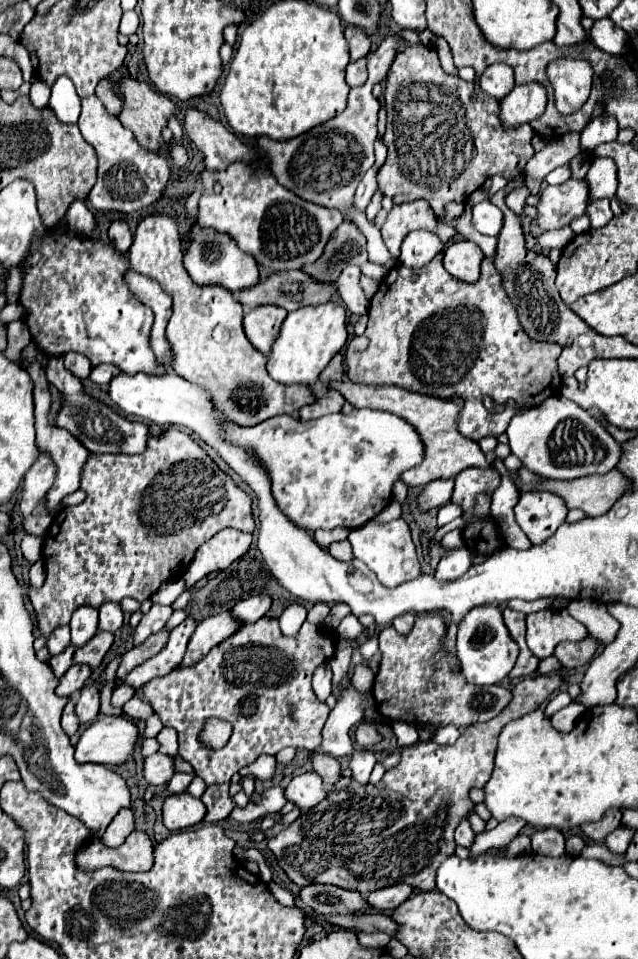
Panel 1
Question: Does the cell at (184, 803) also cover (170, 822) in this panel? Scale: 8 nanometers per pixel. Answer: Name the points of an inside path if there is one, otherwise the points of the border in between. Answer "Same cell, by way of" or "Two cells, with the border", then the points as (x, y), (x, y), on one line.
Same cell, by way of (169, 818)

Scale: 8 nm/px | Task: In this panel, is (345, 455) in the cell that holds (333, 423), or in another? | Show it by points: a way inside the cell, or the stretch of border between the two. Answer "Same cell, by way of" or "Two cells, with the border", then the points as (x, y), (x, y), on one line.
Same cell, by way of (337, 439)

